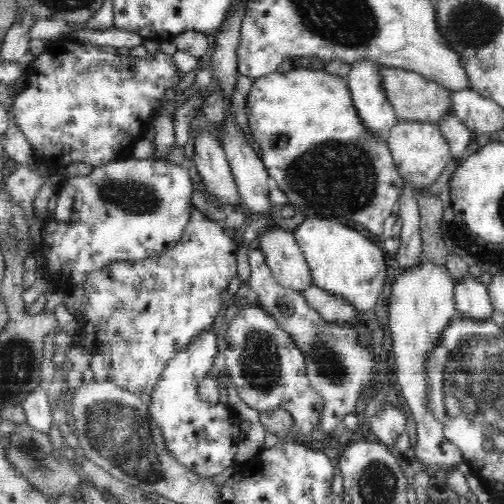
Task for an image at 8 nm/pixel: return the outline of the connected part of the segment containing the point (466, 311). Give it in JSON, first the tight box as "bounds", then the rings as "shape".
{"bounds":[453,273,492,320],"shape":[[[469,273],[455,284],[453,300],[457,316],[476,320],[491,318],[492,303],[490,303],[489,288],[482,284],[480,278],[474,278]]]}

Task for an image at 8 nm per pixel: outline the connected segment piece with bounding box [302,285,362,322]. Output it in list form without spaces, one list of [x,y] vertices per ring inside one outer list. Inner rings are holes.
[[[315,285],[302,291],[304,299],[308,302],[308,307],[319,311],[319,315],[326,322],[347,322],[354,318],[356,314],[361,313],[359,310],[354,309],[352,305],[346,303],[346,299],[328,293],[328,291],[316,287]]]

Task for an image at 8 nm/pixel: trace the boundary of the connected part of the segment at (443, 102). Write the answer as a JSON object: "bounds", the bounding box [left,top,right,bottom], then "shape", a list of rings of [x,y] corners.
{"bounds":[383,67,452,123],"shape":[[[383,67],[383,89],[400,121],[437,123],[452,113],[451,91],[424,75],[406,69]]]}

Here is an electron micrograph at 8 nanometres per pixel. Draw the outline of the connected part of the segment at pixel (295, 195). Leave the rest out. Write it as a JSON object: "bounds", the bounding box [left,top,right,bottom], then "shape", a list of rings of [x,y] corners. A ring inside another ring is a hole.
{"bounds":[245,63,403,242],"shape":[[[305,63],[287,73],[264,74],[253,79],[245,104],[250,134],[260,146],[262,159],[269,176],[286,194],[287,204],[301,211],[306,218],[329,218],[334,223],[359,227],[382,242],[386,218],[399,202],[403,178],[396,170],[392,153],[384,138],[367,131],[352,102],[349,79],[313,69]]]}

